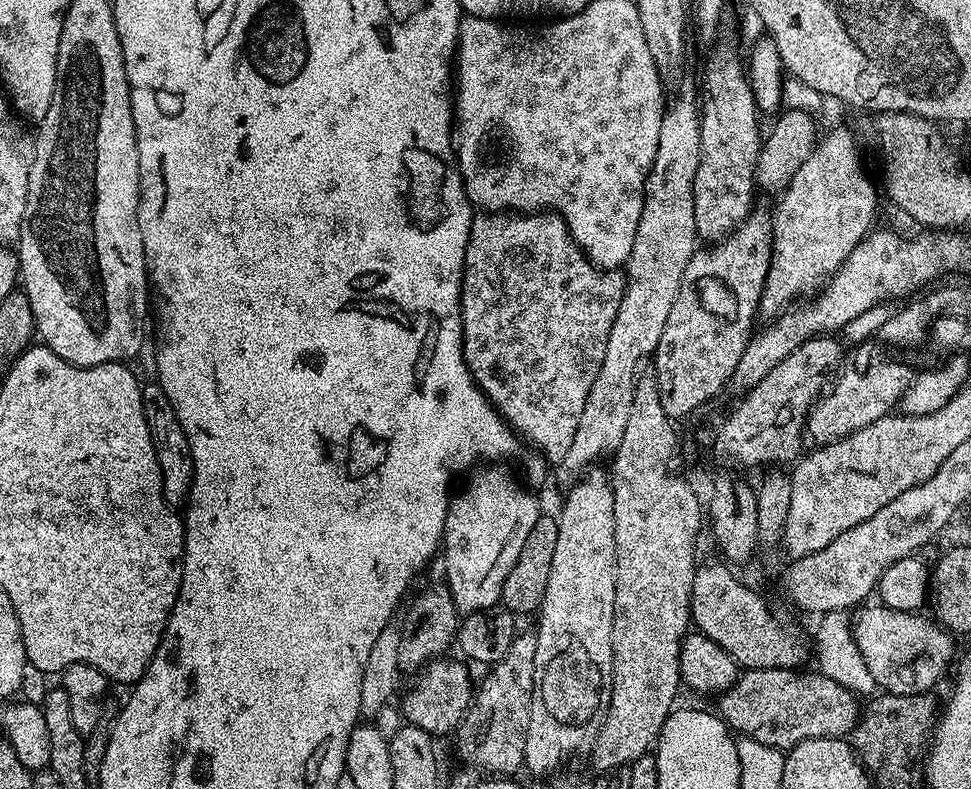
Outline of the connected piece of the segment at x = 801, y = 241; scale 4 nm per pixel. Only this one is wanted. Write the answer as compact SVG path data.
M844 128L834 129L817 143L779 199L780 204L772 214L770 270L767 271L762 298L759 300L759 315L766 320L775 319L799 298L815 293L821 283L840 268L842 261L853 252L854 246L871 231L878 206L878 194L862 166L858 144Z

